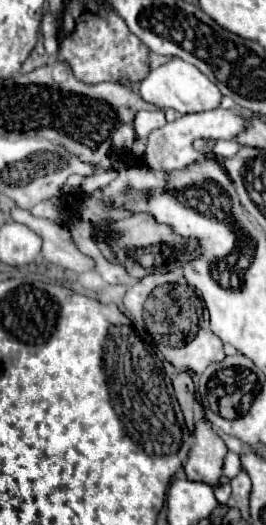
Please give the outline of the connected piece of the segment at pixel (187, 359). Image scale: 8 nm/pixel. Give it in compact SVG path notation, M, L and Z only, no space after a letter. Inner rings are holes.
M204 324L200 334L184 348L160 348L164 358L178 370L192 370L202 374L210 362L222 362L222 340Z

